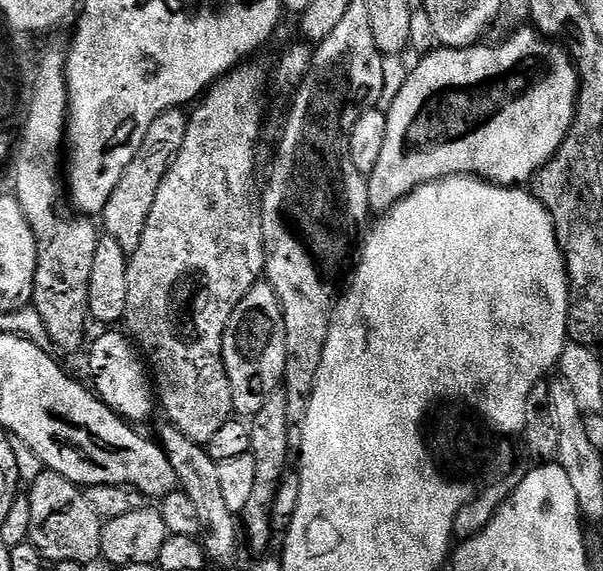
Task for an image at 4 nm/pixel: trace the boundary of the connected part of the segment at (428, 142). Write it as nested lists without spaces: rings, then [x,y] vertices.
[[[521,27],[510,32],[502,45],[485,45],[478,43],[467,49],[434,48],[420,58],[421,62],[409,73],[409,78],[401,85],[401,90],[387,105],[387,140],[383,143],[383,152],[379,154],[379,163],[375,163],[375,171],[367,174],[369,183],[369,208],[374,214],[384,215],[395,208],[404,197],[409,196],[419,185],[432,181],[441,181],[444,177],[476,177],[489,182],[490,185],[521,187],[532,182],[537,172],[559,151],[563,139],[569,134],[573,115],[577,110],[577,66],[560,44],[541,36],[532,27]]]

